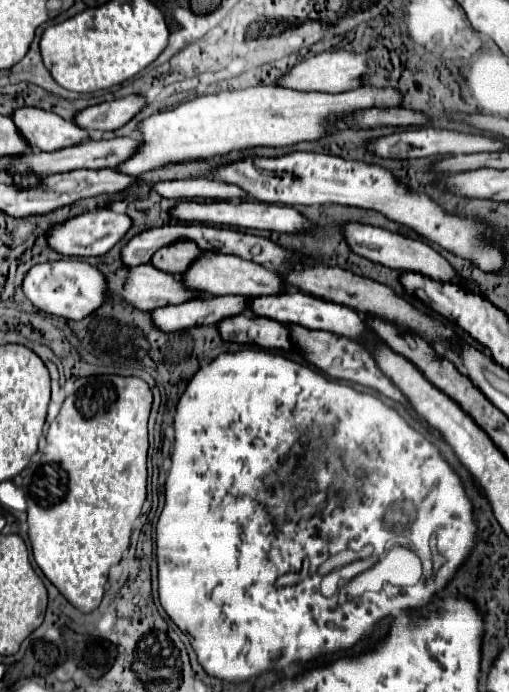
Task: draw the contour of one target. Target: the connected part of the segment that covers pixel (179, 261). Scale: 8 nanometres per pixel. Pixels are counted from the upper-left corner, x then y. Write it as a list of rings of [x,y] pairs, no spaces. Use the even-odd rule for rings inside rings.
[[[179,239],[179,241],[173,241],[173,243],[161,247],[151,257],[151,265],[165,271],[165,273],[179,275],[181,271],[185,271],[185,267],[189,267],[189,263],[193,263],[193,259],[197,259],[199,253],[201,251],[195,241]]]

